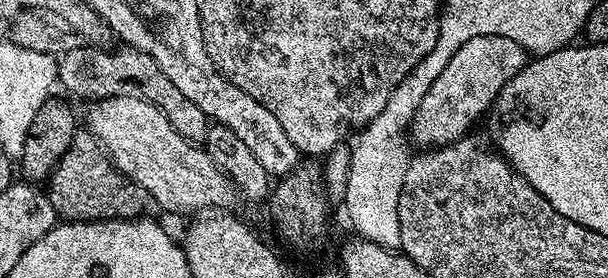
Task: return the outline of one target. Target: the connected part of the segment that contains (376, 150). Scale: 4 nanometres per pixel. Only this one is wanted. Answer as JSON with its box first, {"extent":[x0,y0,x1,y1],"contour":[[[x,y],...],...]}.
{"extent":[343,54,448,250],"contour":[[[427,54],[422,61],[415,63],[412,71],[395,87],[395,91],[391,91],[383,111],[379,111],[379,115],[375,115],[375,119],[371,119],[371,123],[356,134],[357,142],[352,142],[351,171],[347,175],[347,195],[343,202],[343,208],[345,208],[346,215],[349,216],[350,223],[353,224],[354,230],[352,232],[365,241],[379,243],[379,247],[384,249],[396,250],[401,243],[399,195],[403,191],[403,179],[407,175],[411,156],[409,151],[405,151],[407,130],[413,121],[419,103],[423,103],[423,95],[427,95],[431,83],[435,83],[435,79],[439,79],[439,75],[443,75],[445,70],[443,63],[448,62],[448,59],[441,57],[441,55],[437,55],[433,59],[432,55]]]}

